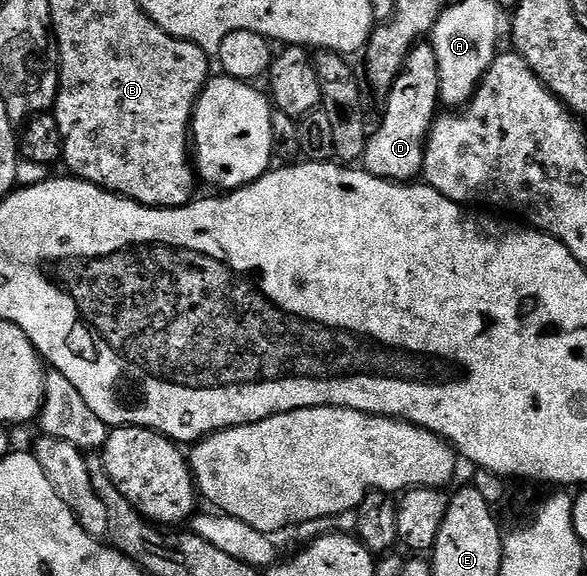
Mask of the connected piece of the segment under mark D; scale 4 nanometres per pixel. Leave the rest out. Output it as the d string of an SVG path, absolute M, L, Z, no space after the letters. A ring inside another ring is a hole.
M433 42L418 43L412 53L408 53L402 74L396 77L392 89L384 97L384 103L386 112L382 115L382 124L375 131L373 128L360 163L370 175L392 183L410 183L422 174L426 138L430 136L440 111L440 61L436 61Z

